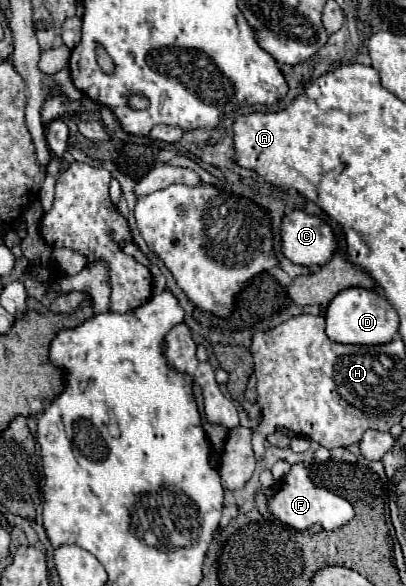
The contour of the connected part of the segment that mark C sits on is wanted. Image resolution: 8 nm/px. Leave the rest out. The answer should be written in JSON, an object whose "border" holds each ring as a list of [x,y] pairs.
{"border":[[[293,210],[283,218],[281,238],[283,254],[291,262],[305,266],[327,264],[337,248],[337,236],[331,226],[303,210]]]}

